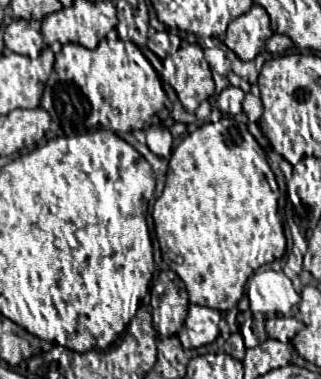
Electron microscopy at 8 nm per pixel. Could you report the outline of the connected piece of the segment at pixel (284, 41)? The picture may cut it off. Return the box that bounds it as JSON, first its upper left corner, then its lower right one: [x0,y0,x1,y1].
[267,33,293,53]

